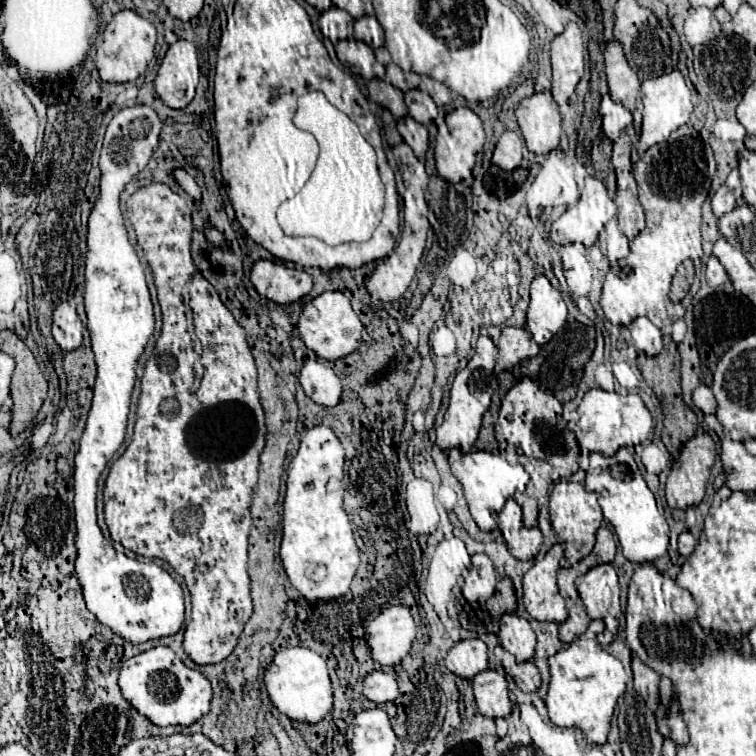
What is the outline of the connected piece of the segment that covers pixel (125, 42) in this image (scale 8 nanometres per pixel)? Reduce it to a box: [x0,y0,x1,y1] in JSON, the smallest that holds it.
[94,9,156,83]

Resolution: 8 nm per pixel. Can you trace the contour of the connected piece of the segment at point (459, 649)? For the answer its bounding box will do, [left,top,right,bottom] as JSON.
[446,639,488,679]

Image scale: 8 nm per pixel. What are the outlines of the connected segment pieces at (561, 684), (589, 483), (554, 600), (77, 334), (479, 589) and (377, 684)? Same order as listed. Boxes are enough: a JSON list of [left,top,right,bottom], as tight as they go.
[[546,635,628,745],[586,453,668,563],[524,545,568,623],[52,301,82,351],[462,555,496,603],[364,671,400,705]]

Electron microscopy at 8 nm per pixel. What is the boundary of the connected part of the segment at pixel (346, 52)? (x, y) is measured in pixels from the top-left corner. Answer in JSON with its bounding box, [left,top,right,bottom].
[336,39,384,79]

